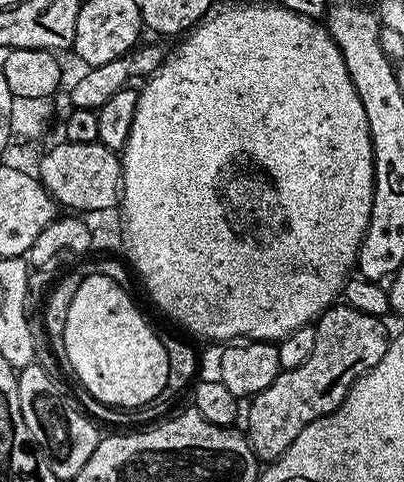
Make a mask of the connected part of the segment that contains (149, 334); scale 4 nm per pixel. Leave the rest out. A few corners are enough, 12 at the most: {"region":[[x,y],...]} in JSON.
{"region":[[107,275],[82,276],[64,360],[94,402],[133,409],[165,341]]}

